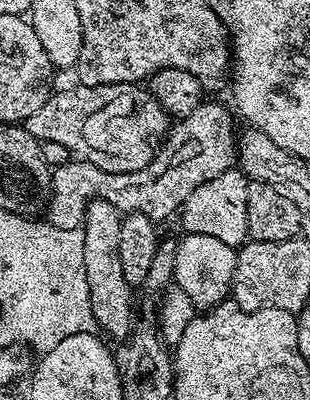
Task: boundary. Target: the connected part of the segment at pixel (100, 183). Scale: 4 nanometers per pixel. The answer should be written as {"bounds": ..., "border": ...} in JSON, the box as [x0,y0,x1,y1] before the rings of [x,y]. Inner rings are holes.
{"bounds":[48,101,235,229],"border":[[[202,101],[192,113],[171,125],[152,161],[136,172],[109,174],[81,160],[71,160],[63,166],[53,167],[48,191],[49,225],[79,229],[86,215],[86,205],[94,198],[108,200],[108,204],[115,206],[123,215],[148,216],[155,224],[162,224],[165,218],[173,214],[175,217],[181,211],[182,203],[192,196],[196,188],[200,188],[200,184],[204,184],[204,180],[212,180],[212,176],[220,176],[220,172],[235,165],[235,115],[231,114],[218,102]]]}

